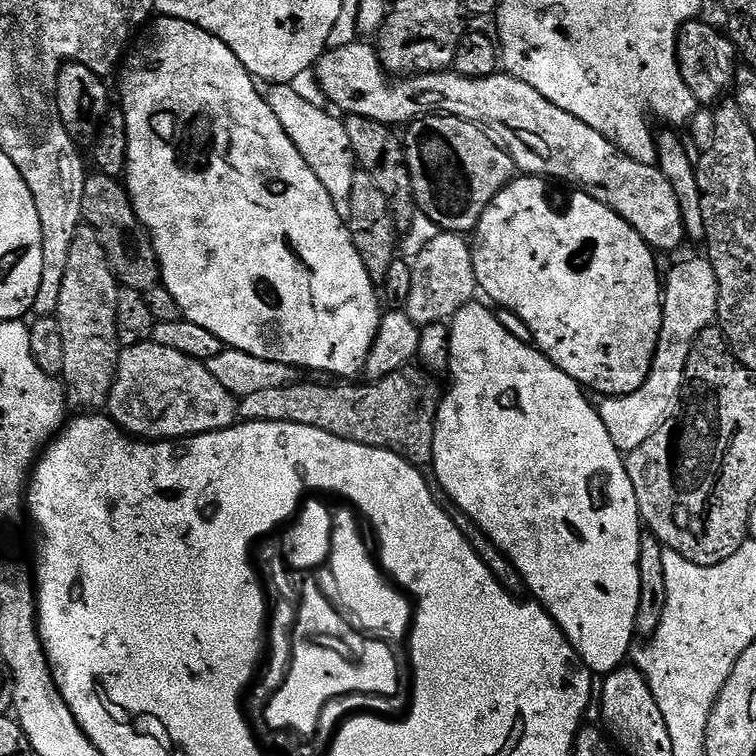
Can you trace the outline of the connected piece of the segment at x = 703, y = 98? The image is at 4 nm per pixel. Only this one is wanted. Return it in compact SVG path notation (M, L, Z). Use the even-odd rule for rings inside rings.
M704 18L688 20L676 36L676 57L678 58L678 70L682 72L682 78L686 81L686 90L693 101L697 100L700 106L716 106L721 103L724 91L726 93L733 87L735 72L738 67L738 53L732 44L732 40L723 31L711 28Z

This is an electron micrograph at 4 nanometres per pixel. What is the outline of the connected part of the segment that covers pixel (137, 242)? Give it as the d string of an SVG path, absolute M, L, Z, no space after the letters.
M92 174L85 179L82 190L82 220L98 234L117 281L123 287L145 292L161 283L160 263L156 260L152 240L140 225L127 191L117 177Z

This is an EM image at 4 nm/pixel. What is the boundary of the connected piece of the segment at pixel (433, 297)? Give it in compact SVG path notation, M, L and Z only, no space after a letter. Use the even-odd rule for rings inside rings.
M441 231L420 253L412 264L412 277L408 280L409 318L418 325L442 324L451 321L462 306L473 303L477 295L476 275L472 261L472 244L463 235Z

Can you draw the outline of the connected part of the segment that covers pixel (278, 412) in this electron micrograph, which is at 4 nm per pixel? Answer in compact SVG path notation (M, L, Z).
M416 366L400 368L381 380L352 384L356 382L324 382L328 384L303 384L297 382L278 386L274 390L258 390L255 394L246 394L239 401L239 419L244 422L286 422L298 426L314 426L326 430L338 438L358 442L362 446L374 446L398 454L406 462L417 466L432 463L434 450L434 430L436 414L440 411L441 393L436 393L436 384L429 373Z

